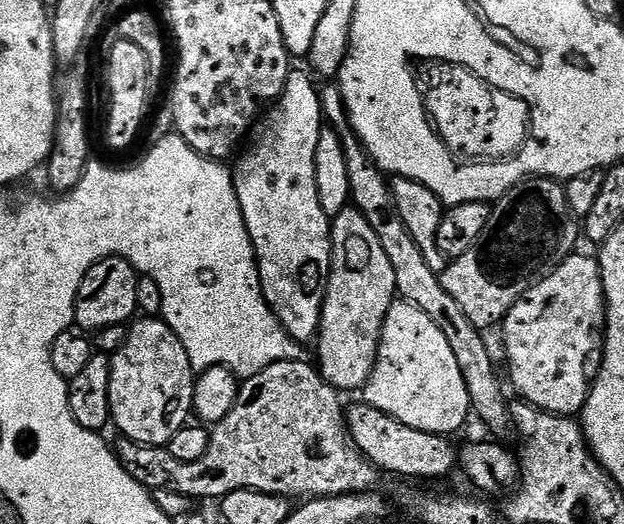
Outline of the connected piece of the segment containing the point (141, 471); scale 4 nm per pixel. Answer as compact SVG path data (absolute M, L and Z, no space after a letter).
M302 358L299 360L275 362L271 366L267 366L267 370L259 370L259 374L244 377L237 389L234 408L229 411L227 418L223 418L218 424L212 425L209 433L207 454L203 454L203 458L199 458L195 462L179 462L179 458L175 458L170 454L168 447L156 444L140 444L134 440L121 438L118 439L118 444L115 444L117 460L123 466L123 470L127 470L127 474L131 474L131 478L135 478L135 482L139 482L144 488L148 488L150 492L167 490L171 494L188 496L194 502L213 499L213 501L216 501L218 498L231 494L235 490L255 490L256 492L266 492L267 494L288 496L290 498L296 498L296 496L305 496L301 498L320 498L322 496L346 496L349 492L368 492L376 489L378 487L377 476L379 477L379 470L357 449L356 444L350 441L347 427L347 412L344 407L341 409L340 398L342 399L342 397L339 395L338 389L332 388L321 376L320 371L310 361L309 365L307 360Z

